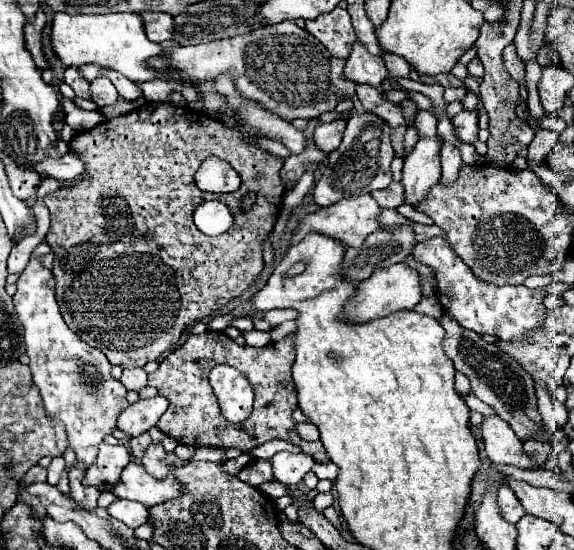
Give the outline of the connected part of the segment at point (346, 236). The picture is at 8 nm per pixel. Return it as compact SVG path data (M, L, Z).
M360 196L360 198L344 198L328 208L320 208L318 212L314 214L308 214L294 230L288 246L294 246L296 242L300 242L306 234L310 232L318 232L318 234L324 234L328 238L334 238L334 240L340 240L340 244L344 244L346 248L350 246L360 246L364 242L364 238L368 234L372 234L376 228L378 228L378 214L380 214L380 206L376 204L376 200L372 196Z

